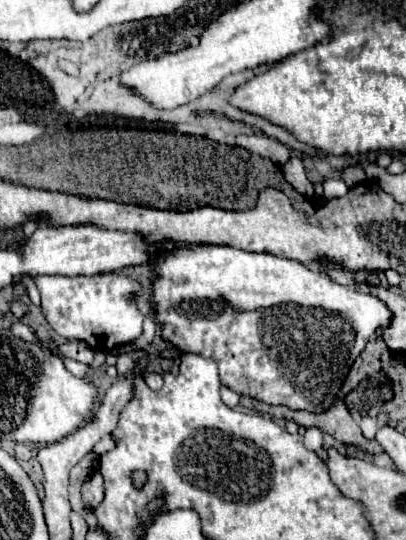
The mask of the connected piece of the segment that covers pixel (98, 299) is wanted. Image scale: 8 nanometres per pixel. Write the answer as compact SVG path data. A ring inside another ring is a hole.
M96 274L96 276L34 276L34 284L40 290L42 312L48 324L66 340L82 340L96 352L112 352L118 346L130 344L142 334L144 314L136 308L134 300L142 292L142 284L130 276Z

